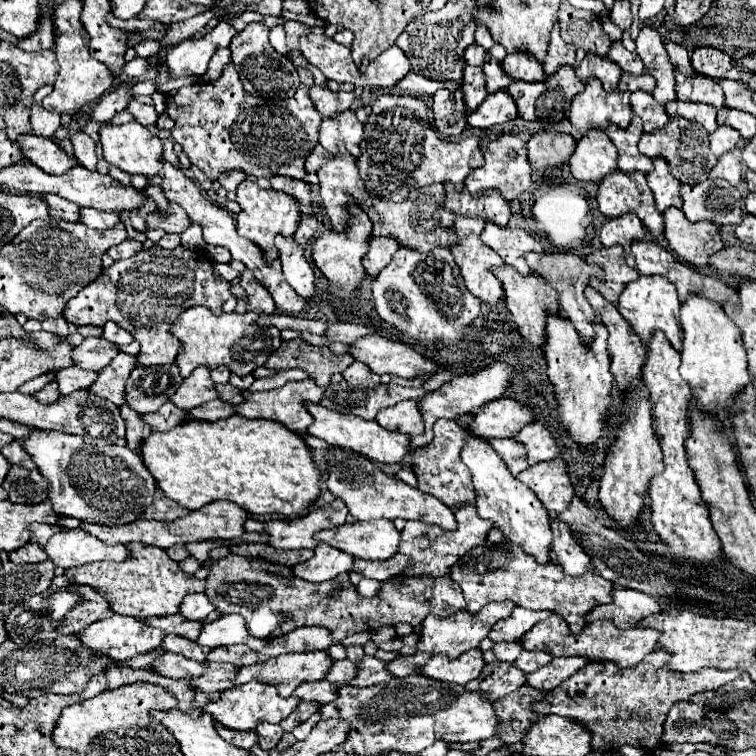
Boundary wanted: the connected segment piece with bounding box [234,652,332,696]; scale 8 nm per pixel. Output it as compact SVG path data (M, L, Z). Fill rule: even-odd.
M326 652L314 654L282 654L266 662L256 662L244 666L234 680L234 686L240 686L250 680L270 682L278 686L282 696L292 696L292 692L306 680L324 680L332 668L332 658Z

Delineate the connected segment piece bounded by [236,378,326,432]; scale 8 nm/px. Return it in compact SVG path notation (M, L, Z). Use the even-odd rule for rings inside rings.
M304 380L304 382L286 382L282 388L274 388L274 390L264 390L264 392L248 392L244 390L244 404L236 406L236 412L246 416L246 418L266 418L266 420L274 420L284 424L288 430L292 432L306 432L306 428L310 426L310 422L314 422L314 418L310 418L310 412L306 410L306 402L320 402L324 398L326 388L320 388L314 380Z

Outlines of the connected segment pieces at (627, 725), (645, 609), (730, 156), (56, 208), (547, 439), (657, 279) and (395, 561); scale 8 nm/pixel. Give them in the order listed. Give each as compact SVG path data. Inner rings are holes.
M654 650L640 664L632 668L620 668L614 662L590 662L584 670L562 682L562 686L548 692L546 702L534 706L538 714L558 714L580 718L580 722L594 734L596 750L616 750L622 746L634 746L652 750L660 744L664 732L664 720L674 702L686 700L692 694L704 690L718 690L726 682L736 680L740 670L716 670L702 668L698 672L674 672L668 668L672 654L666 650Z
M616 588L614 590L614 602L606 604L606 606L596 606L594 612L590 612L588 622L592 620L612 620L616 622L618 628L626 630L626 628L638 628L638 624L652 616L652 614L660 614L660 604L638 592L638 590L630 590L630 588Z
M726 152L718 158L718 164L710 170L708 174L710 180L718 180L724 178L728 180L732 186L738 186L742 180L742 164L740 160L734 156L734 152Z
M46 194L44 200L50 206L50 214L54 218L60 218L66 222L80 222L80 208L74 202L68 202L68 200L58 198L54 194Z
M540 422L526 424L514 438L526 446L526 450L528 450L526 458L530 464L558 458L562 452L562 448L556 444L552 432Z
M658 274L640 276L638 280L626 284L624 292L618 298L618 310L630 322L634 332L638 332L638 336L642 338L644 344L648 344L652 332L662 330L666 334L666 338L670 340L670 344L676 350L682 350L682 330L678 326L680 300L678 300L678 294L676 294L674 286L670 286L670 282L666 282L664 276L658 276Z
M394 554L394 558L388 558L388 560L384 560L384 562L356 560L352 570L364 574L364 578L386 580L386 578L392 578L392 576L400 574L408 564L410 564L410 558L408 558L406 554Z

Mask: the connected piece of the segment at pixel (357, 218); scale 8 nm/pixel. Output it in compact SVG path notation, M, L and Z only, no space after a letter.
M348 202L348 208L350 208L350 220L348 220L348 226L344 232L328 230L312 242L312 260L320 268L320 272L330 280L328 290L340 298L354 296L360 280L364 278L366 272L362 266L362 258L368 250L368 238L372 234L372 222L370 222L368 214L356 202Z

